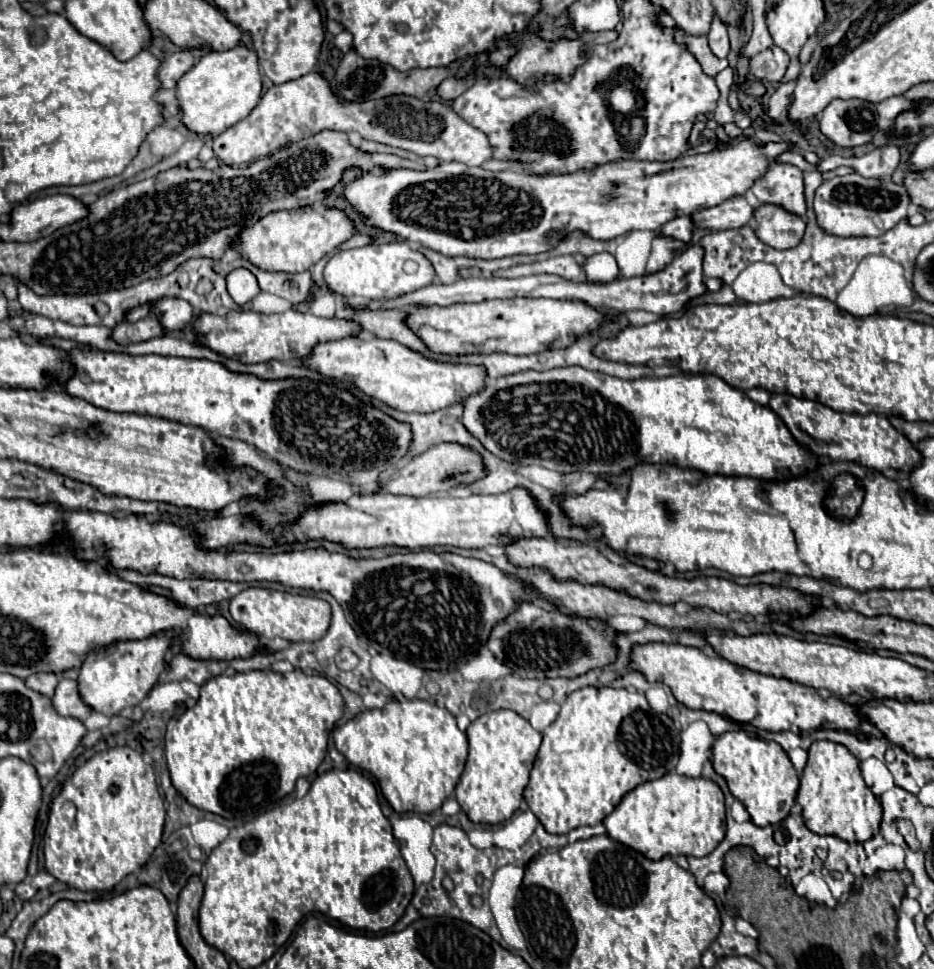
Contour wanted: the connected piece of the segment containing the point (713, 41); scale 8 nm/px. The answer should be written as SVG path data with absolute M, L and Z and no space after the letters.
M714 17L712 21L712 27L710 27L710 33L708 33L708 43L710 43L710 49L716 57L726 57L728 51L730 51L730 43L728 43L728 31L726 31L726 25Z

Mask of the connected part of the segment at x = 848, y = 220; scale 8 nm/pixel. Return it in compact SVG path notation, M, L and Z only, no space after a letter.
M858 173L824 181L814 195L814 213L820 229L826 229L826 233L834 233L838 237L878 237L902 221L908 215L908 207L910 197L902 183L894 183L892 179L866 179Z

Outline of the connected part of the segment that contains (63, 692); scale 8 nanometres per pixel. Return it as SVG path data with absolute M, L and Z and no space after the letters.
M60 679L52 703L60 715L76 717L80 721L92 715L92 709L82 701L82 697L78 697L78 683L70 679Z

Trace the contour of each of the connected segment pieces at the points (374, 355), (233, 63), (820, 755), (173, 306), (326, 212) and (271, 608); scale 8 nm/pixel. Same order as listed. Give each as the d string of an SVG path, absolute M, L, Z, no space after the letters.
M346 337L340 341L320 343L306 359L306 365L320 371L324 377L350 381L366 395L376 397L398 411L416 413L432 413L462 403L466 397L480 393L488 379L482 365L440 363L408 349L398 341L378 337Z
M238 45L230 51L210 51L176 85L180 103L180 121L196 135L220 135L250 115L262 95L262 77L258 57L252 49Z
M816 741L808 749L810 757L800 777L798 805L802 807L804 823L818 835L834 835L848 843L872 839L880 829L882 805L878 797L866 787L858 759L844 747L832 741Z
M164 297L156 303L156 311L160 313L160 321L170 331L180 331L192 323L194 307L188 301L178 297Z
M316 205L300 207L292 211L274 211L260 219L254 227L244 229L238 241L232 245L248 261L264 271L284 271L300 273L316 265L324 255L334 251L338 245L348 241L356 233L354 221L336 207Z
M248 587L242 593L238 593L230 601L230 615L238 625L248 629L250 633L264 637L264 639L274 639L282 637L286 641L318 641L326 635L330 627L330 603L320 599L320 597L310 597L310 595L292 595L292 593L282 593L282 591L270 591L264 587Z

